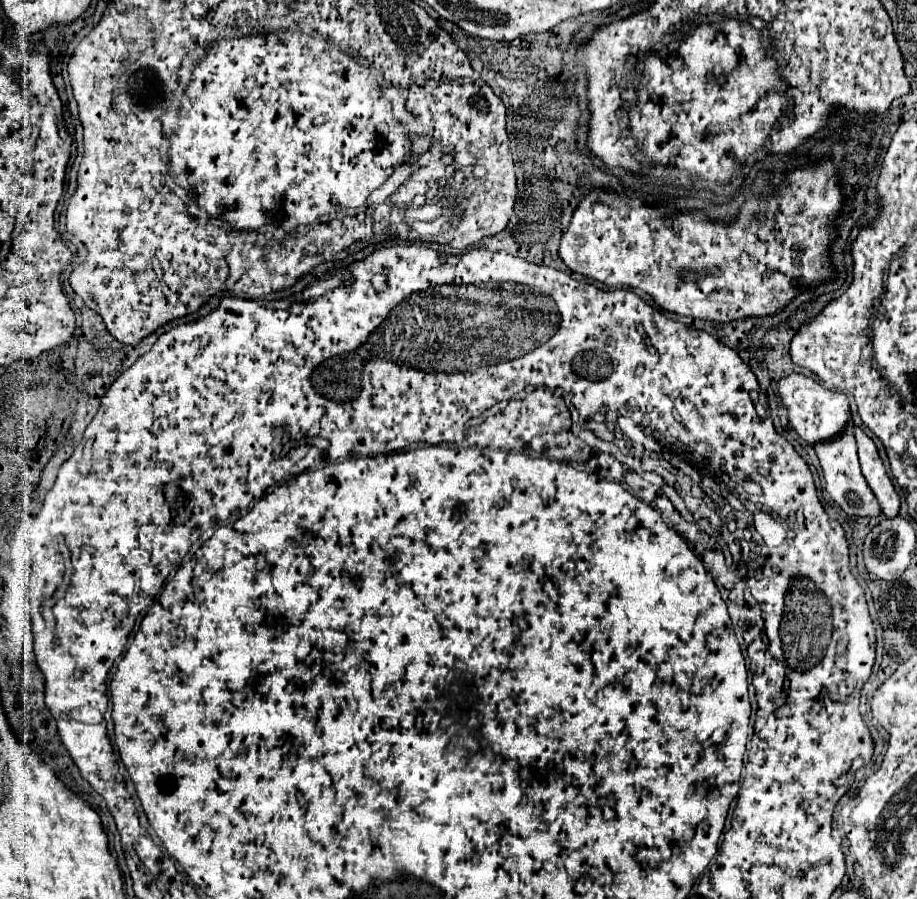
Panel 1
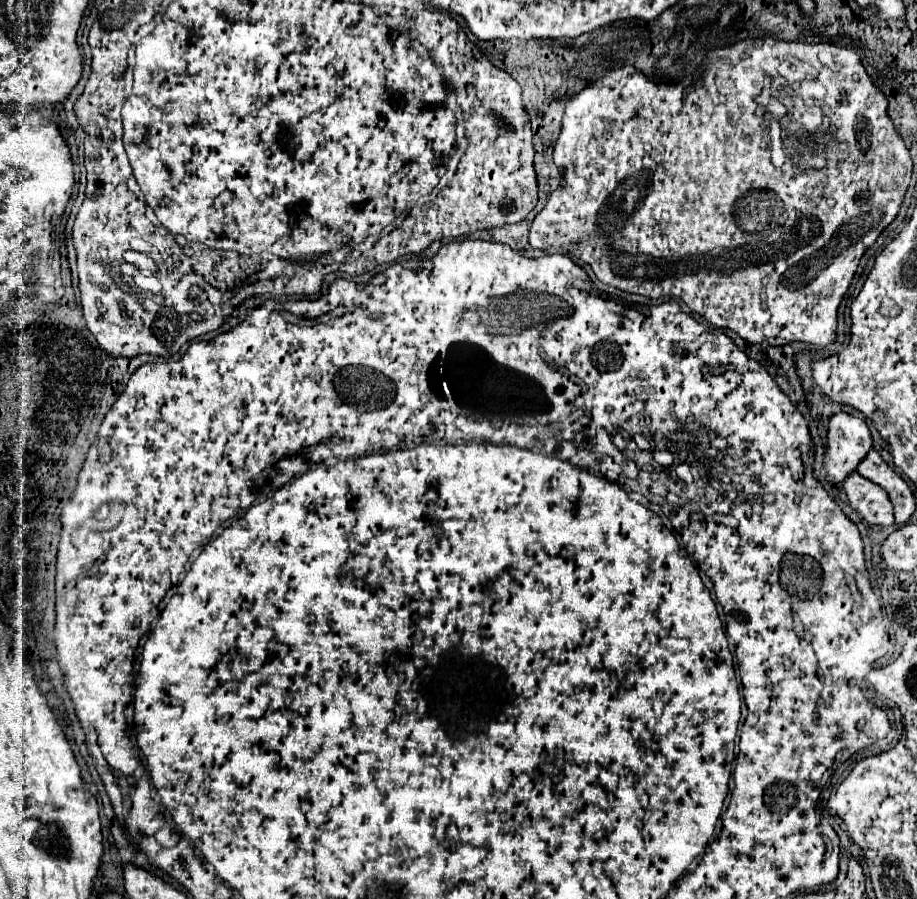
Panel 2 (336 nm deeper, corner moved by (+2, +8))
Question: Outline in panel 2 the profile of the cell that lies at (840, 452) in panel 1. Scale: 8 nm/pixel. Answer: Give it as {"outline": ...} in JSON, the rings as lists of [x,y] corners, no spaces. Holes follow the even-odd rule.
{"outline":[[[852,470],[852,474],[848,474],[848,478],[842,482],[842,486],[844,486],[844,492],[848,494],[850,506],[866,522],[878,524],[878,526],[894,524],[890,498],[880,486],[876,486],[874,482],[868,482],[856,470]]]}

